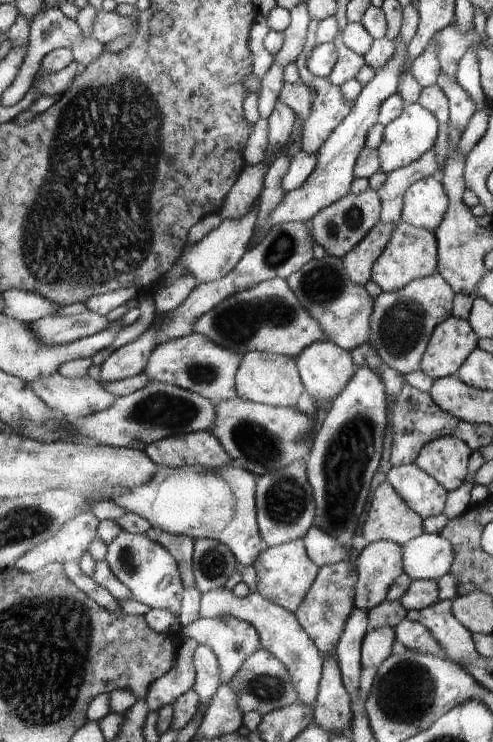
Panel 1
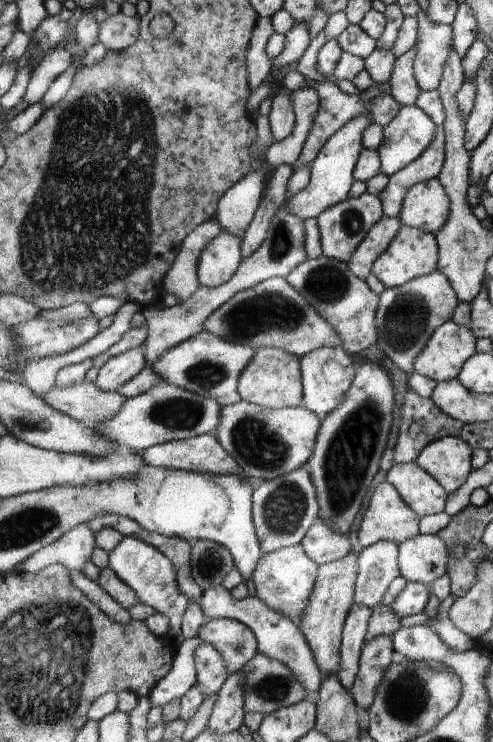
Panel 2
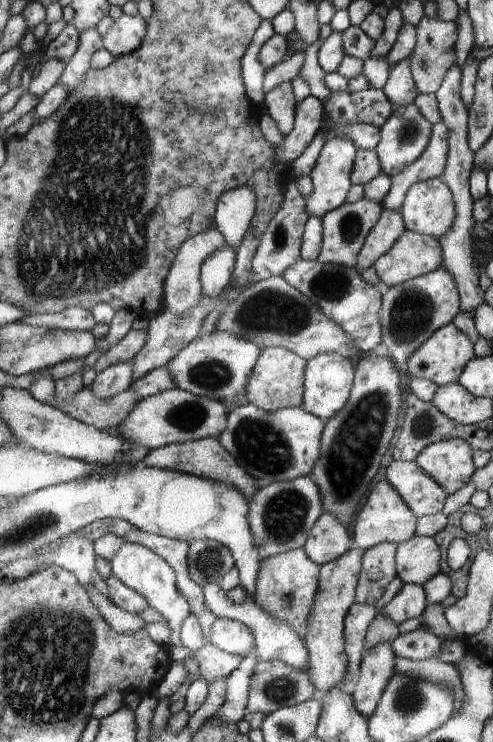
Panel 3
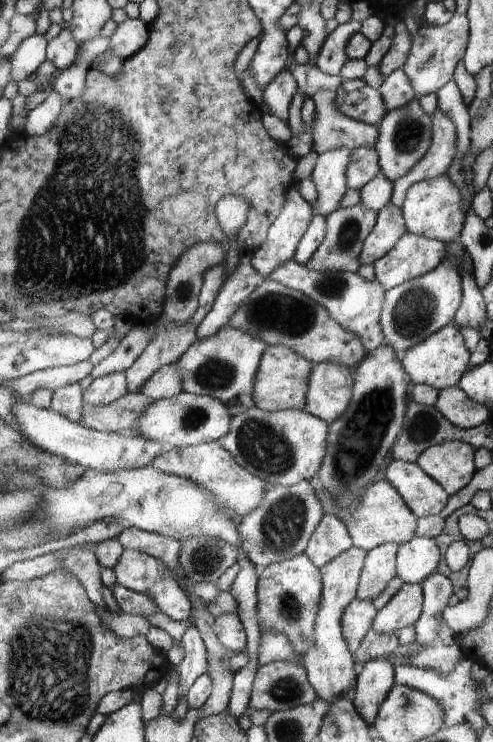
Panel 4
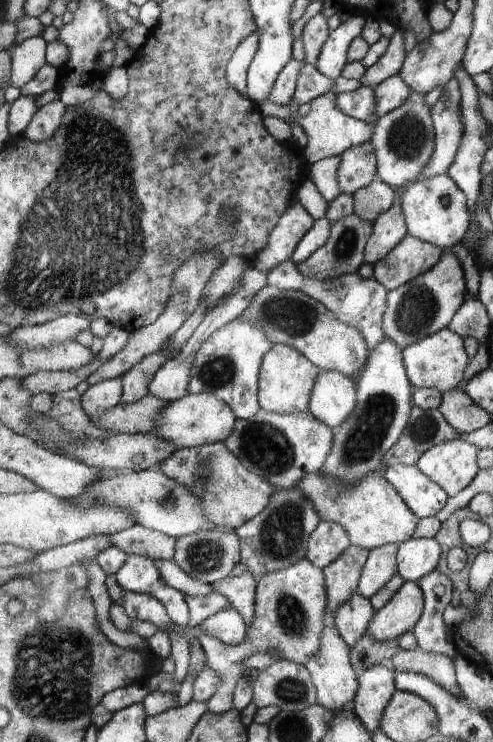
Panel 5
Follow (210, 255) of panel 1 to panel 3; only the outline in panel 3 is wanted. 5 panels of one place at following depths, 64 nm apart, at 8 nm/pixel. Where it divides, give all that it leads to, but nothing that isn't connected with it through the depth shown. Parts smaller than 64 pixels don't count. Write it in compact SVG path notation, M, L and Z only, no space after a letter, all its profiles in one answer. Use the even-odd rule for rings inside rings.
M229 243L223 246L223 250L211 254L202 268L202 296L219 298L231 282L236 262L237 253Z

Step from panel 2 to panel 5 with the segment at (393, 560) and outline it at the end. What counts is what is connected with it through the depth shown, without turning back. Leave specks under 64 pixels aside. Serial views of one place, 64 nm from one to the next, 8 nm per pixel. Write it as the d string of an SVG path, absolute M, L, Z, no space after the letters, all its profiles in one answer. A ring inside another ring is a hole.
M388 544L370 550L369 560L362 570L356 592L365 598L374 597L398 573L399 545Z

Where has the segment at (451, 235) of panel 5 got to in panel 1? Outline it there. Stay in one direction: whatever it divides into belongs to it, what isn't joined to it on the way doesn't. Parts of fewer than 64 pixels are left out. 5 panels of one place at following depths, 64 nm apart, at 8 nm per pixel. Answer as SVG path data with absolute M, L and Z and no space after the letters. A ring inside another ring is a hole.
M428 177L407 190L402 221L433 232L442 224L450 204L446 187L439 181Z

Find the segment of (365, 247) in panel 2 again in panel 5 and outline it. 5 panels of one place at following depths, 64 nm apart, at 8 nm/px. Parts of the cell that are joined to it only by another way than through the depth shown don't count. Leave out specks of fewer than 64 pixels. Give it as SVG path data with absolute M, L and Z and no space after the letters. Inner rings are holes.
M397 196L393 206L381 214L374 224L374 233L365 250L366 262L374 265L387 258L409 233L402 198Z

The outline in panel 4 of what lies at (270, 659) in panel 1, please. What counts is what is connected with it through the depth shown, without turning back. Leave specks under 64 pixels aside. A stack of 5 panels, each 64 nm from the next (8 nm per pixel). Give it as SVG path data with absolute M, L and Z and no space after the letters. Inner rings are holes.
M275 661L266 665L261 664L257 669L250 706L251 711L271 710L274 712L313 704L317 699L318 694L302 663Z

